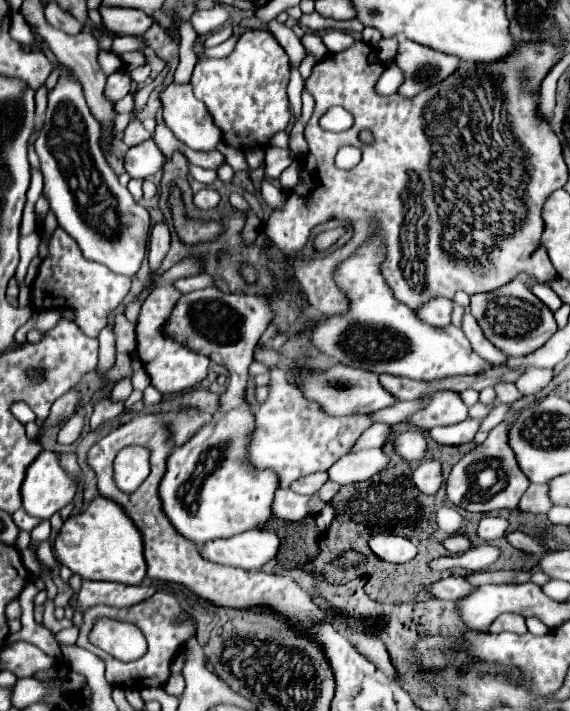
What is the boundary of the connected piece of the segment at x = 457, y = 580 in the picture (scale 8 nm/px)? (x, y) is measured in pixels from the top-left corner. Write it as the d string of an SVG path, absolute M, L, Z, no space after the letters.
M448 577L442 579L438 583L432 583L430 593L438 599L452 599L452 601L460 601L460 597L464 599L466 595L470 595L476 587L470 585L464 577Z

